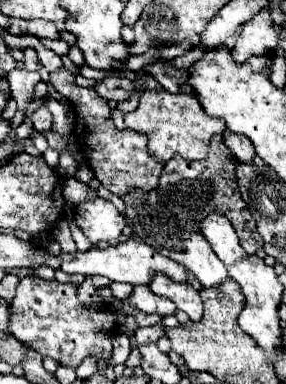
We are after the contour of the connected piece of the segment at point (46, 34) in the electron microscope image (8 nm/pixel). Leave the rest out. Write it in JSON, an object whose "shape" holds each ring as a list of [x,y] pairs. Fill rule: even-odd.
{"shape":[[[33,20],[33,22],[23,22],[29,34],[41,36],[41,38],[51,38],[51,40],[59,40],[59,32],[55,28],[55,24],[51,22],[43,22],[43,20]]]}

